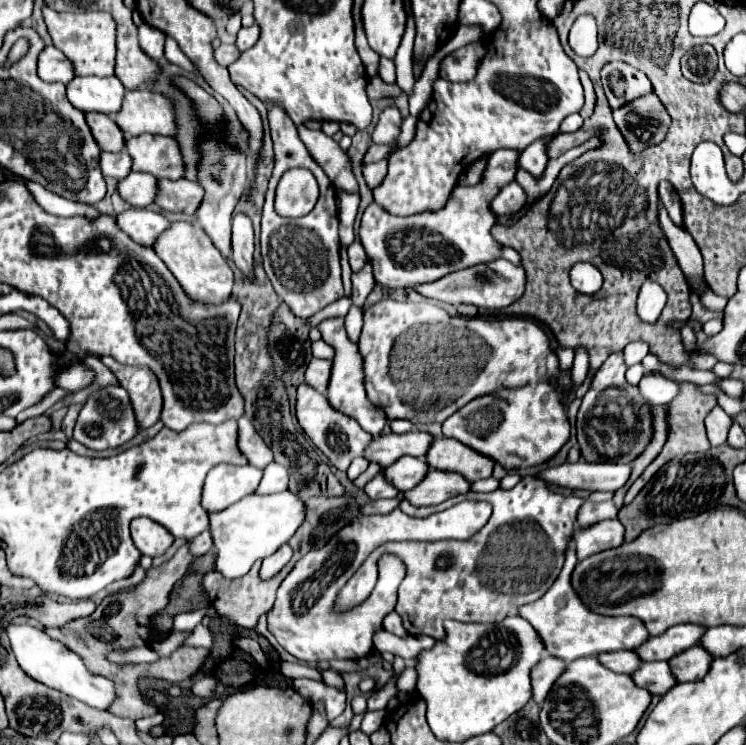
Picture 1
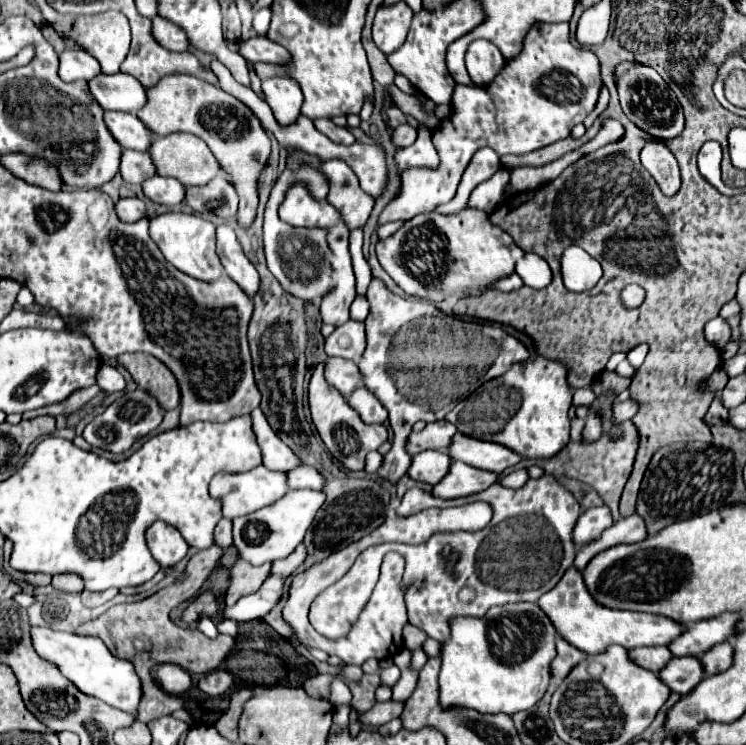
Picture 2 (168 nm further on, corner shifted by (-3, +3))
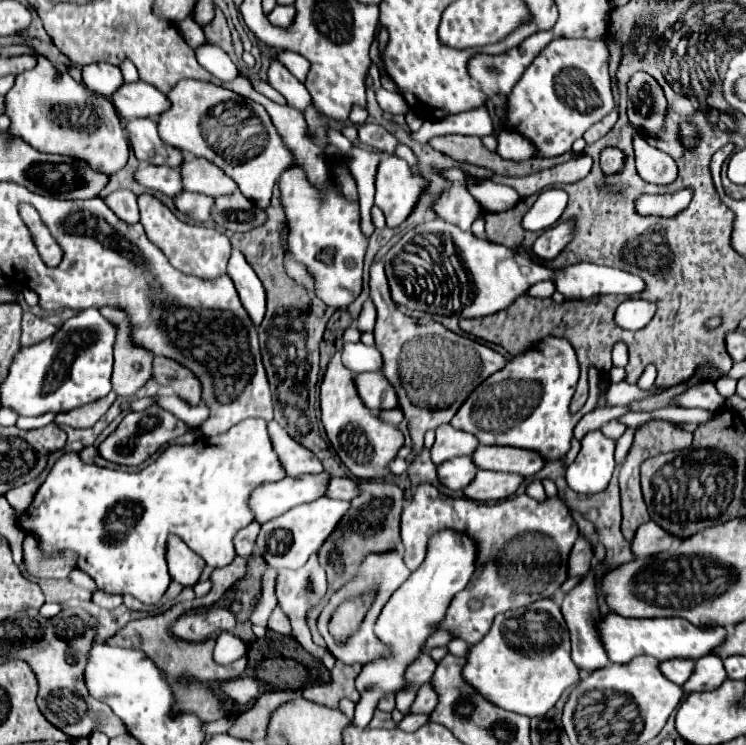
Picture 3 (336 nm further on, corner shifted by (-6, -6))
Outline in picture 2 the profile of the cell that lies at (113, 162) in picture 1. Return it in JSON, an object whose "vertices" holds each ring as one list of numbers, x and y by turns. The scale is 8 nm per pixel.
{"vertices":[[133,149,123,151,121,175,127,183,141,185,145,179,153,177,155,173,157,173,155,163,147,151,133,151]]}

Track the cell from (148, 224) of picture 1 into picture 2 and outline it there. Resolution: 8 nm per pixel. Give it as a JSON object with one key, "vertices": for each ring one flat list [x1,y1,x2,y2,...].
{"vertices":[[121,197,117,203,115,203,115,211,119,215,121,221,139,221,139,217,147,217,147,211,145,211,145,203,137,197]]}

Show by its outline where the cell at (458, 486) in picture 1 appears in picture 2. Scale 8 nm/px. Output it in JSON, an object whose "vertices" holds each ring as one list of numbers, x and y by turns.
{"vertices":[[453,461,447,477,443,477,443,481,439,481,433,487,433,495,443,497,443,499,473,495,491,487,497,479,499,475,493,471,483,471,461,461]]}

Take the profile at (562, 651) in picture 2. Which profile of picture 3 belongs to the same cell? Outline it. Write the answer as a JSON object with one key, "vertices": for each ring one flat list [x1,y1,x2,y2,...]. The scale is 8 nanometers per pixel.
{"vertices":[[594,572,586,574,586,578,582,578,582,582,572,588,568,594,564,594,562,604,560,604,562,616,566,620,566,626,570,630,570,642,572,642,572,662,586,672,592,672,600,668,604,668,610,660,606,656,606,652,602,650,602,644,596,629,596,623,601,616,598,604,596,604,596,578]]}

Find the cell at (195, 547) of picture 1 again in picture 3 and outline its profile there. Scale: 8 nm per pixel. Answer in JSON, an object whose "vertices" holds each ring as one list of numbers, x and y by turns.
{"vertices":[[256,522,238,530,238,534,234,536,234,550,236,550,238,556,250,556,258,530,260,530,260,524,256,524]]}

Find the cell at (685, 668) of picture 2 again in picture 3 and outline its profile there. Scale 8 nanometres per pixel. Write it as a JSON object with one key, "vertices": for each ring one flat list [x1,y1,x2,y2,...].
{"vertices":[[708,654,706,658,696,660,694,674,692,674,690,682,686,682,686,686,682,686,682,690,686,694,706,692,706,690,718,688,724,680,726,680,726,670,722,666,722,660,714,654]]}

